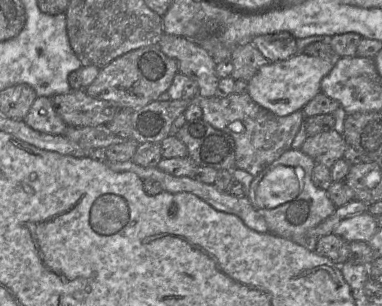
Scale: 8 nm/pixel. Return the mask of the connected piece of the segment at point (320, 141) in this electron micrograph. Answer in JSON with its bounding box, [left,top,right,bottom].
[300,129,347,168]

